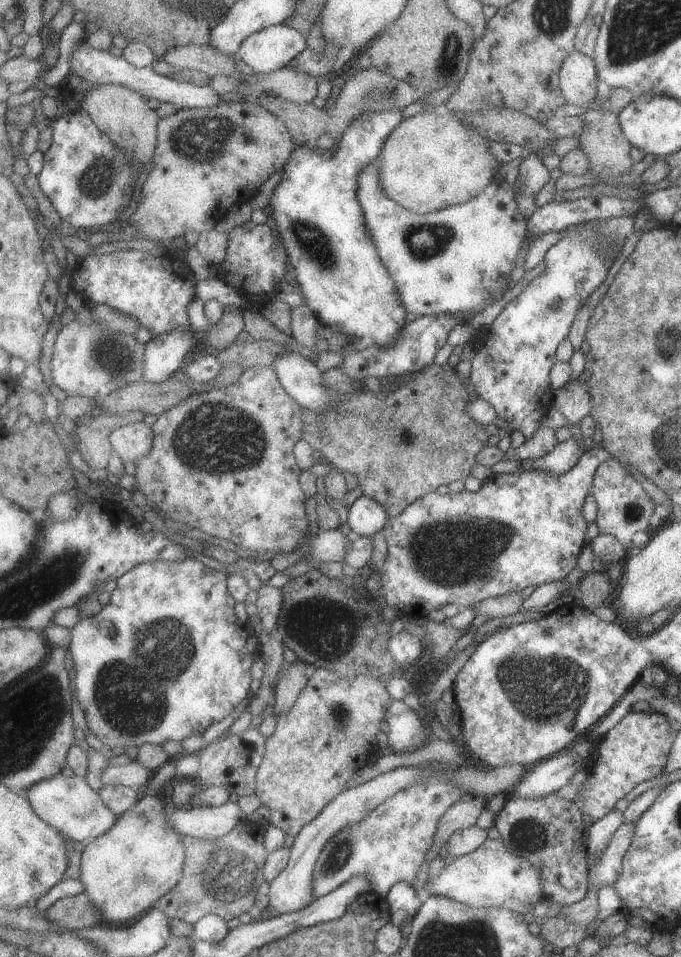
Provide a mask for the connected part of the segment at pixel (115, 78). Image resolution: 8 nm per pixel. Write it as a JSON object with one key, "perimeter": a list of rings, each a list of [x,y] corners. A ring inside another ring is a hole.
{"perimeter":[[[83,41],[77,46],[71,59],[73,72],[83,80],[94,85],[104,85],[107,83],[117,83],[118,85],[131,87],[139,91],[149,99],[158,99],[163,103],[171,103],[180,109],[190,109],[199,107],[202,109],[215,108],[223,103],[220,94],[211,85],[201,86],[189,81],[178,81],[177,79],[159,74],[154,66],[138,67],[130,63],[128,58],[114,56],[112,52],[96,49],[87,41]]]}

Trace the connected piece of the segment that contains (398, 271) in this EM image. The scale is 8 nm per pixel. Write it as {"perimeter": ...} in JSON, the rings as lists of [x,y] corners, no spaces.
{"perimeter":[[[381,160],[377,163],[369,165],[360,176],[360,201],[363,203],[364,209],[367,212],[368,227],[371,228],[372,235],[376,240],[380,253],[383,256],[383,262],[387,264],[388,269],[395,276],[395,280],[399,284],[399,290],[403,294],[404,303],[408,306],[410,316],[424,317],[429,315],[465,315],[468,321],[473,319],[477,314],[482,313],[487,308],[490,308],[496,302],[500,302],[506,292],[513,288],[515,284],[513,275],[519,264],[519,259],[524,247],[524,242],[529,238],[528,233],[528,218],[524,217],[524,214],[520,211],[519,203],[517,200],[516,186],[510,184],[510,182],[502,182],[502,184],[492,184],[488,186],[488,189],[476,199],[469,201],[468,203],[449,207],[448,209],[440,210],[438,213],[429,214],[417,214],[413,211],[407,210],[404,206],[398,205],[395,201],[392,201],[384,191],[381,184]]]}

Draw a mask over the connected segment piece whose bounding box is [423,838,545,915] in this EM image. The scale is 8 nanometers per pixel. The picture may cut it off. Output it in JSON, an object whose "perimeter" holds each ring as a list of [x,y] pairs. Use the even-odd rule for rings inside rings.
{"perimeter":[[[502,838],[488,840],[473,854],[456,858],[438,877],[428,877],[423,886],[432,895],[450,897],[472,907],[501,907],[522,915],[532,913],[534,906],[545,899],[541,873],[526,859],[514,855]]]}

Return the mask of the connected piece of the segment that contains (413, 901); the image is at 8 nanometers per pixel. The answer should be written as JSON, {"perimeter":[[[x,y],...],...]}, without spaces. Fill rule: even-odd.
{"perimeter":[[[400,882],[387,897],[391,912],[393,915],[393,922],[401,927],[406,922],[415,922],[422,906],[425,904],[420,900],[419,890],[408,882]]]}

